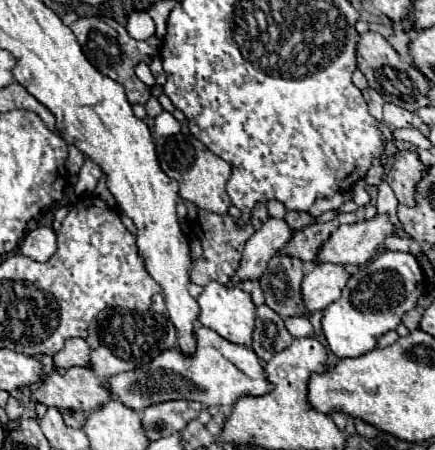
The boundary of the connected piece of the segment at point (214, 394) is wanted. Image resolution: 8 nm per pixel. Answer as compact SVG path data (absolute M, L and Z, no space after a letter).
M197 328L197 352L185 356L183 352L169 350L161 352L157 360L151 360L143 370L121 372L109 378L113 392L123 404L129 404L133 410L143 410L149 404L159 404L161 400L195 400L209 408L227 408L233 406L241 396L263 396L273 390L273 384L265 378L259 356L253 348L233 344L219 336L211 328Z

